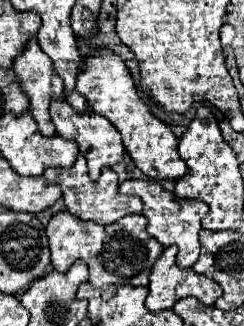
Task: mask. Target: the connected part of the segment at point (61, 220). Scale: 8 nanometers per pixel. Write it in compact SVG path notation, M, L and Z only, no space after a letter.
M59 212L49 220L45 234L49 238L53 270L67 272L73 262L85 260L89 266L89 284L95 288L103 288L107 284L147 286L151 266L163 254L163 246L149 236L147 220L141 214L131 214L115 224L99 226L95 222L83 222L69 212Z

